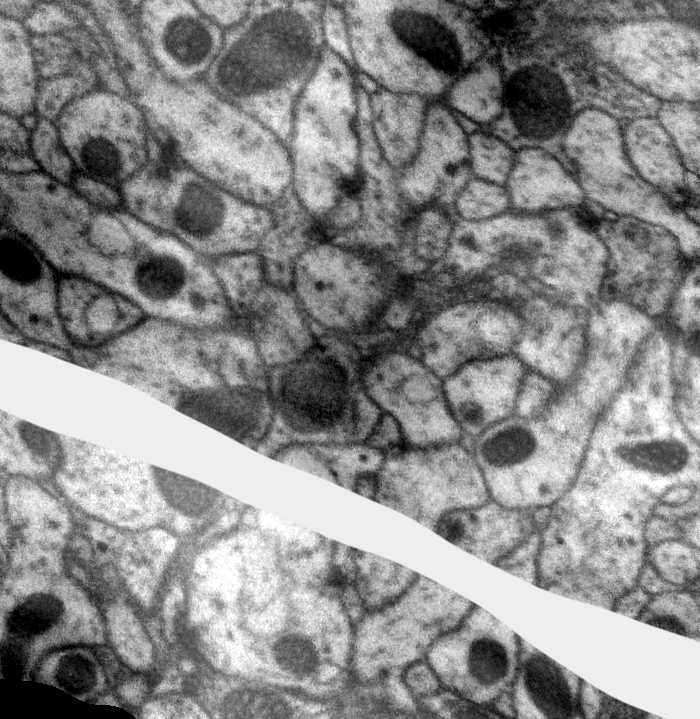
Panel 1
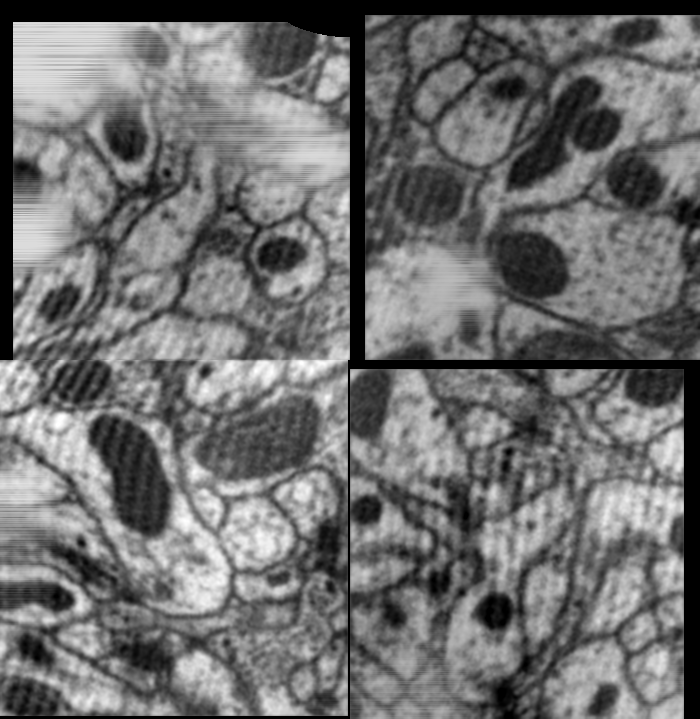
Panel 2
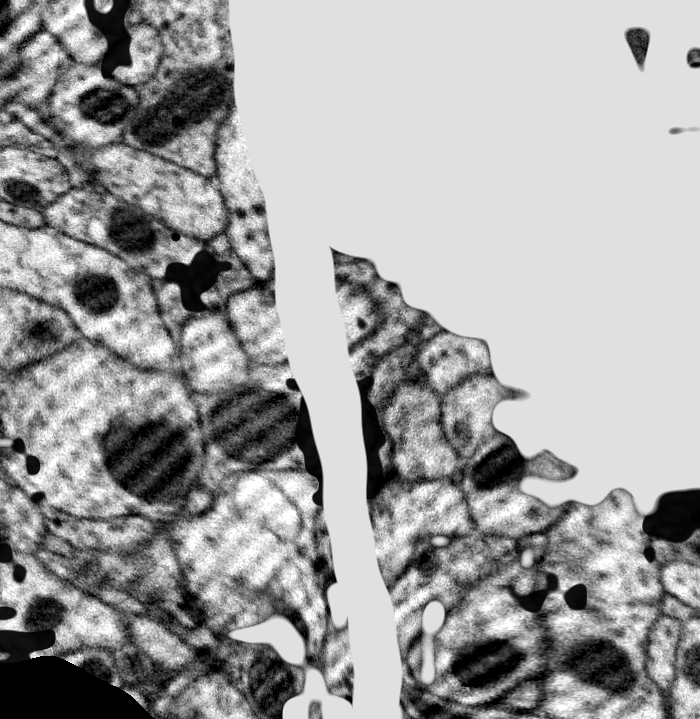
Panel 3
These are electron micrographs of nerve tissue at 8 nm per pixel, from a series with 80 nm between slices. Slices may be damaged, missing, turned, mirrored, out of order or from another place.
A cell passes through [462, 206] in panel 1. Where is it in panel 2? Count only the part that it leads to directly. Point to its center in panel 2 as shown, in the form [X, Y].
[653, 672]

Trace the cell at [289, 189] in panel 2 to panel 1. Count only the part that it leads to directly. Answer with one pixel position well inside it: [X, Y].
[224, 0]

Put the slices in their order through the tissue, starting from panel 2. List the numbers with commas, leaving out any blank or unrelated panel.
2, 3, 1

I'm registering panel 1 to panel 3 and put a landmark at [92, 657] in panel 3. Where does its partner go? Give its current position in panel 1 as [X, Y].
[76, 652]

